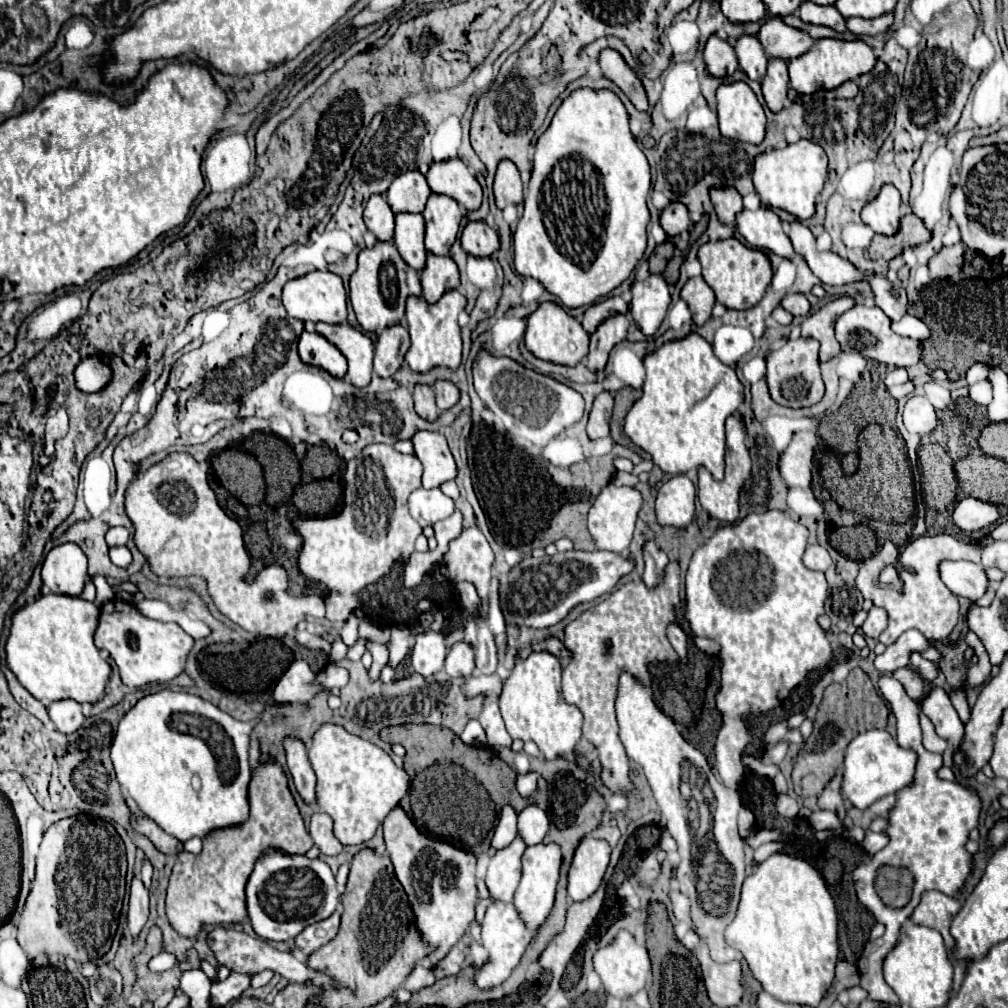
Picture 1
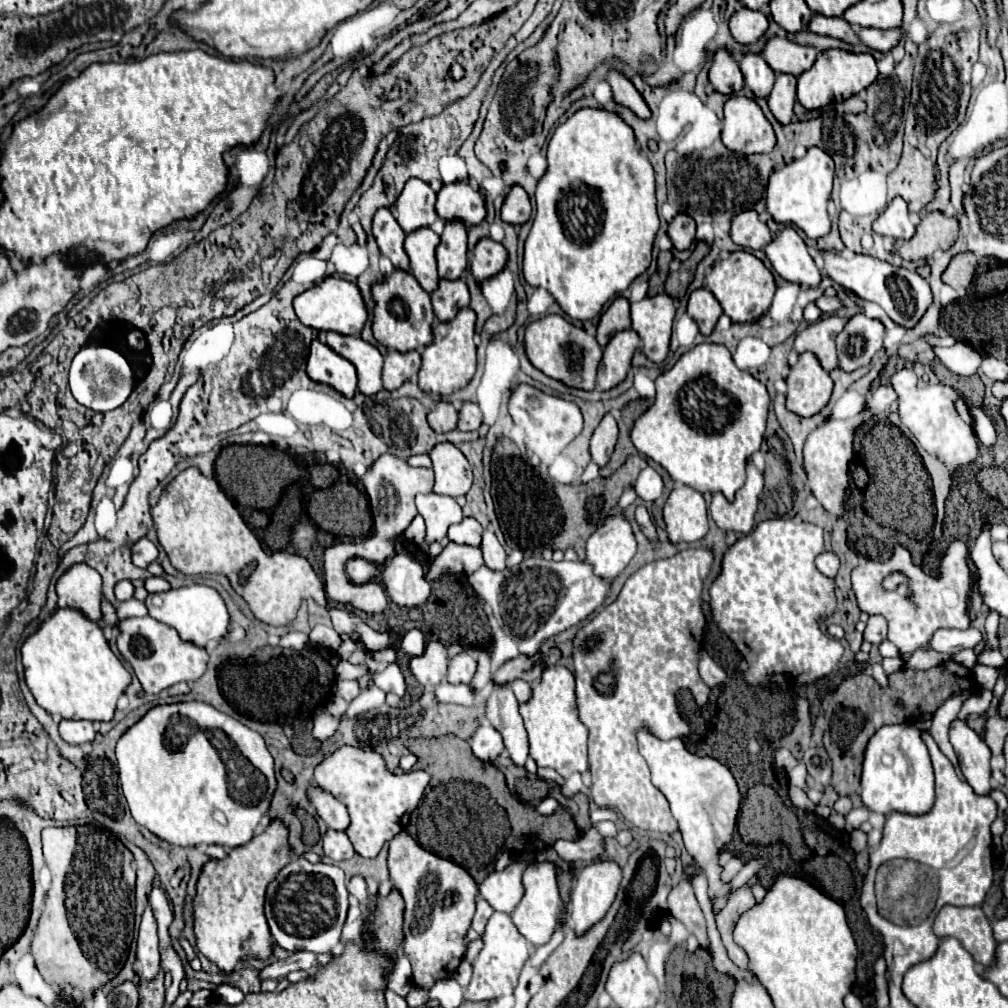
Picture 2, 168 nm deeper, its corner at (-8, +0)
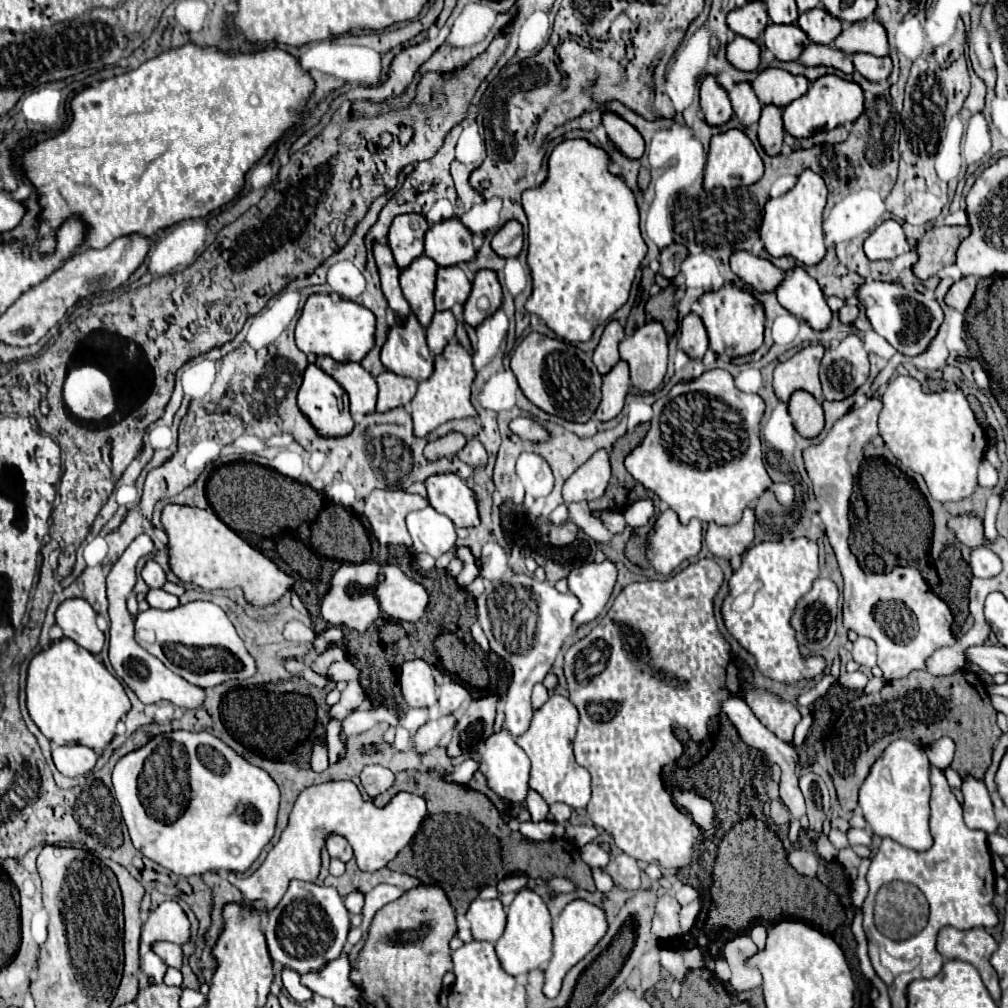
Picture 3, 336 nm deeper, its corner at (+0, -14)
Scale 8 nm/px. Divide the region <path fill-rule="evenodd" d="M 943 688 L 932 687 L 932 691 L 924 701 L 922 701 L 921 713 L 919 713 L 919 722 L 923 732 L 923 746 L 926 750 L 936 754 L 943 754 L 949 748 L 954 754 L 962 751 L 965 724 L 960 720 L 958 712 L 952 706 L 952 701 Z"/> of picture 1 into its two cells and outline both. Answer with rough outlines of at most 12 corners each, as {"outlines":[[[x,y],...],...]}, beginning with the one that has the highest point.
{"outlines":[[[932,687],[921,713],[954,754],[965,724],[943,688]],[[919,713],[924,748],[942,755],[949,746],[930,718]]]}

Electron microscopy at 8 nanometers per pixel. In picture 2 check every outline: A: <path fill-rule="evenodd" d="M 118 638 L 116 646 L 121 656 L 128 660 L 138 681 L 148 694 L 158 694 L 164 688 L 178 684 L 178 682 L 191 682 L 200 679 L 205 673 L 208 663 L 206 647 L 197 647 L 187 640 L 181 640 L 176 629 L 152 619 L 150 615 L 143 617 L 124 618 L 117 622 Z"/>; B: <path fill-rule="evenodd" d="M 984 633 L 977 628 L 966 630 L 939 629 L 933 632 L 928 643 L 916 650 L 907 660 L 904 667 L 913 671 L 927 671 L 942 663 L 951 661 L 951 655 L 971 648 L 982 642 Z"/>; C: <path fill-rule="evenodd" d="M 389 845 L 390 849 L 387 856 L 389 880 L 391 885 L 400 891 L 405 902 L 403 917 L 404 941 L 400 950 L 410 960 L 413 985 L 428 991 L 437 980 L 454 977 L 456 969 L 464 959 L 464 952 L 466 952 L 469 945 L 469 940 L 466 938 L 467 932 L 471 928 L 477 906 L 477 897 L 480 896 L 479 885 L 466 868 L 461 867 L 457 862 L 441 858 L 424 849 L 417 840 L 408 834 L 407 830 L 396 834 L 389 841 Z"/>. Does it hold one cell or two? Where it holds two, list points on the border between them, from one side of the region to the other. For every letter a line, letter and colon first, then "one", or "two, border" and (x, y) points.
A: one
B: two, border (922, 648), (933, 649), (950, 655)
C: one

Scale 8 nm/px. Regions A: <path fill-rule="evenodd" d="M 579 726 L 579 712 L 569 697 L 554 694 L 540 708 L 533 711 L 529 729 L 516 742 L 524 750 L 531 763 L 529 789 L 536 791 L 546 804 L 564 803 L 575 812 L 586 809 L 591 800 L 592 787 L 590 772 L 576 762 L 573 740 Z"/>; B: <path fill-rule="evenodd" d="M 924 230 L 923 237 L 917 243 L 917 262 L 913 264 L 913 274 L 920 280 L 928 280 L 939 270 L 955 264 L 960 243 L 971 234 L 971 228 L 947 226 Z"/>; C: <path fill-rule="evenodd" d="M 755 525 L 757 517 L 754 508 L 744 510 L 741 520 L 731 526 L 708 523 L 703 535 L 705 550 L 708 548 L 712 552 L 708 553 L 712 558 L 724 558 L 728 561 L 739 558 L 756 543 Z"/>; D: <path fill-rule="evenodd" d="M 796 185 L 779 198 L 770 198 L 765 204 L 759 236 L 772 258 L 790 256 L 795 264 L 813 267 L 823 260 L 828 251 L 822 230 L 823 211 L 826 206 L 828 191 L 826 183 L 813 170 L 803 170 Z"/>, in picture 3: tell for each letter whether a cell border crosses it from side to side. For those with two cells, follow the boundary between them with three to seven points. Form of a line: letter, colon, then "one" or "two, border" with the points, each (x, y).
A: one
B: one
C: one
D: one

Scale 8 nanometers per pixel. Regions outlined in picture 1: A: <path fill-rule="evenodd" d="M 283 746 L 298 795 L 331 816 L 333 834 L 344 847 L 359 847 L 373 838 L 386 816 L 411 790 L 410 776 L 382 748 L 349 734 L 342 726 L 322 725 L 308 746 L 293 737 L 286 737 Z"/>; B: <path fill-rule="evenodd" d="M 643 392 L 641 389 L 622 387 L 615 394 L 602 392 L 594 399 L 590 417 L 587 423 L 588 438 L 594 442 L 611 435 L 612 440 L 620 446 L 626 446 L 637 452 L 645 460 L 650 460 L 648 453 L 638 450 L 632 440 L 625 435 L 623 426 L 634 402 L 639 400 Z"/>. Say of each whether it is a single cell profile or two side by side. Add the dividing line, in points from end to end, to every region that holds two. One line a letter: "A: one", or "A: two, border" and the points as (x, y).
A: two, border (307, 746), (307, 760), (316, 777), (316, 807)
B: two, border (613, 394), (612, 415), (609, 423), (611, 434)

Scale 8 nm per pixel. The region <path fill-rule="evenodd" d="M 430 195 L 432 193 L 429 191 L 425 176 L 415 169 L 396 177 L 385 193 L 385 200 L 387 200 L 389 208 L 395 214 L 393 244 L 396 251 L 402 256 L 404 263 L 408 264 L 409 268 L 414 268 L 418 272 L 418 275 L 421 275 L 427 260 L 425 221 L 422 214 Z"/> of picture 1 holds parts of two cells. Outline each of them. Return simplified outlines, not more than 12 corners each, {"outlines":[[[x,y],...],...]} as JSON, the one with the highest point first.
{"outlines":[[[414,169],[393,180],[385,200],[395,215],[421,215],[430,195]],[[395,215],[393,244],[421,275],[427,260],[423,215]]]}

